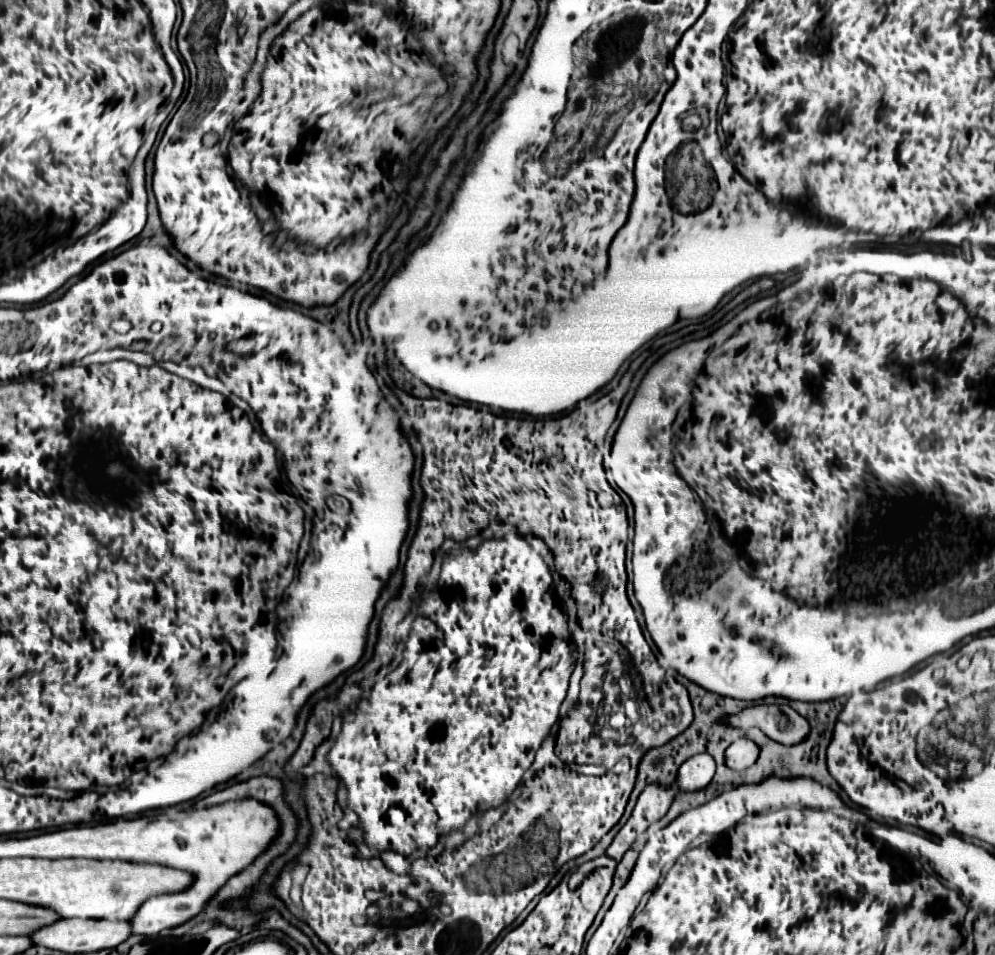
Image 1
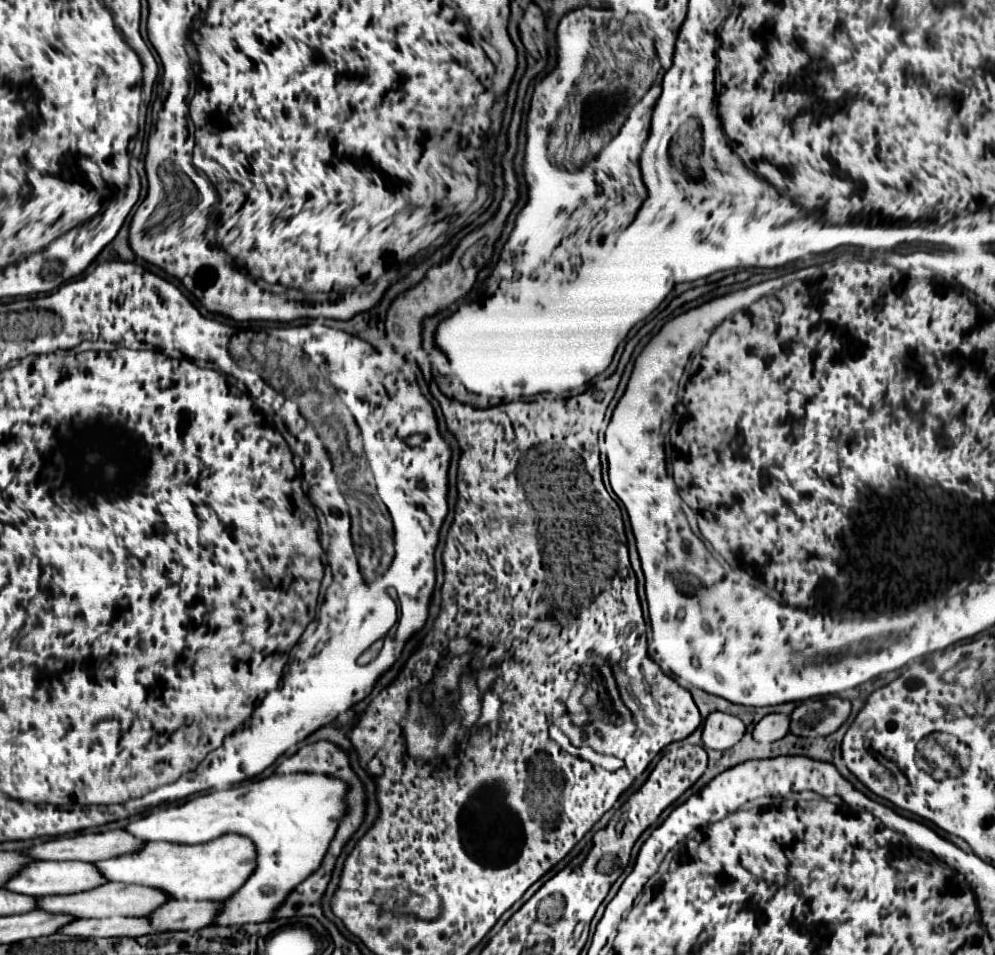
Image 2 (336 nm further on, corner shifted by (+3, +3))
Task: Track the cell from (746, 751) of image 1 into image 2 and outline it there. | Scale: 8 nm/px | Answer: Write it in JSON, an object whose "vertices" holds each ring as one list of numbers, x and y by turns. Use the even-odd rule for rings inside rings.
{"vertices":[[773,713,763,717,755,729,753,729,753,739,757,743,773,743,777,739,781,739,783,735,787,735,789,731,789,715,783,713]]}

